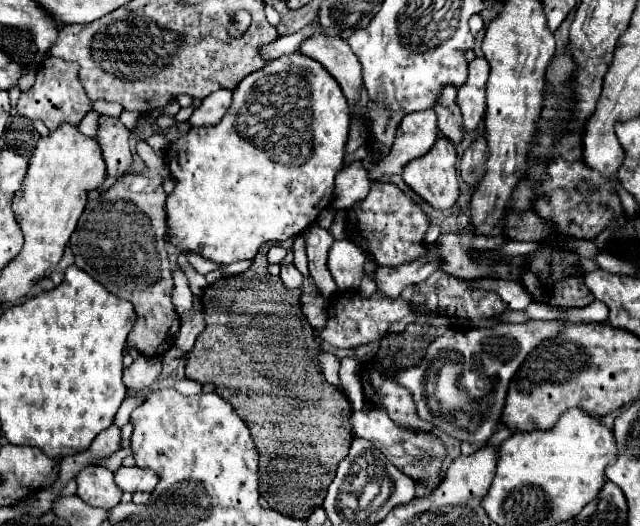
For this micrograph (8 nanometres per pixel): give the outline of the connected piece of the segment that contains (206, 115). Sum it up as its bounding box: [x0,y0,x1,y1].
[188,89,232,129]

